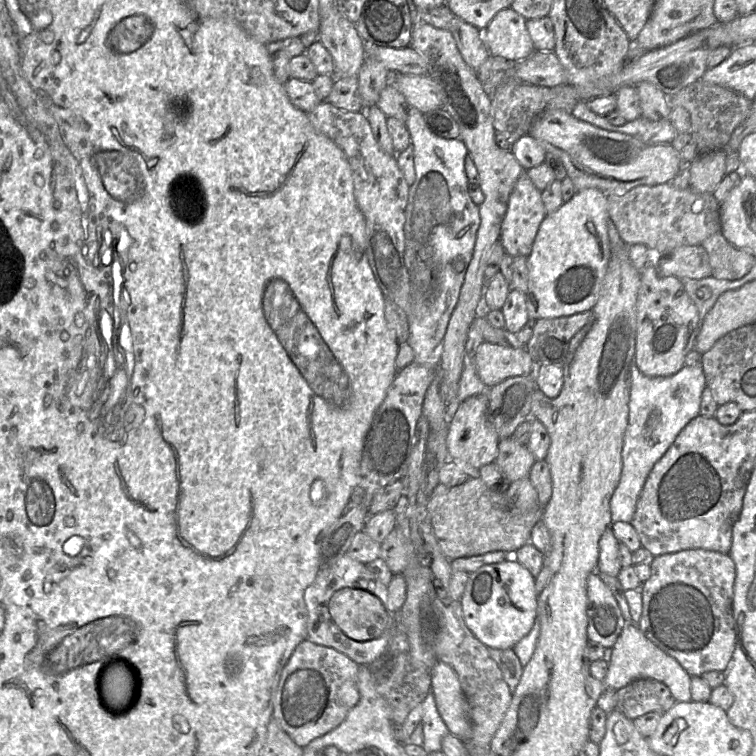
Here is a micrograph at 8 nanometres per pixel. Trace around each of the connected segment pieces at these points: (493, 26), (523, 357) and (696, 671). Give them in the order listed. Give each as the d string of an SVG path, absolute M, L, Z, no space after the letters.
M511 7L499 11L484 33L490 55L517 62L535 51L526 19Z
M483 341L475 350L473 361L479 378L488 388L510 377L533 377L534 361L525 346L510 348Z
M688 549L654 557L650 564L650 569L651 576L646 582L641 584L640 589L642 594L642 614L637 624L640 631L659 649L678 661L690 676L701 677L704 673L709 671L725 673L729 668L735 649L734 582L736 570L734 561L730 555L705 549Z

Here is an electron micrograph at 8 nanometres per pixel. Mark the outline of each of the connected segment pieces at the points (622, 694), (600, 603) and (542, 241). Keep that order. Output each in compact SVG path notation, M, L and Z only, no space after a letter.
M638 679L617 691L616 709L627 718L635 719L652 711L666 712L676 700L663 683L651 679Z
M597 572L587 578L587 637L605 649L613 648L626 624L620 607Z
M593 188L576 191L569 201L545 216L527 256L528 289L525 295L529 320L570 316L593 308L611 257L609 221L607 195Z

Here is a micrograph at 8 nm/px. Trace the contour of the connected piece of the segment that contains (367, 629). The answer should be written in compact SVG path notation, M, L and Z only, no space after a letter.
M344 587L334 594L329 603L332 620L342 633L356 642L378 639L386 629L395 626L395 620L374 595L355 588Z

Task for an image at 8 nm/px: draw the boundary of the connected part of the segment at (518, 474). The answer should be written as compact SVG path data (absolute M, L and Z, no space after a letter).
M512 438L499 440L497 456L494 461L509 482L529 476L535 462L526 445L521 445Z

